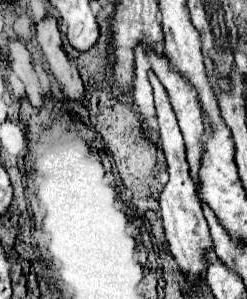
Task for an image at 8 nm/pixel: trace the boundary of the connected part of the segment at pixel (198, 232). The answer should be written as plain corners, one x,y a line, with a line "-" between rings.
149,70
149,82
151,82
153,92
155,92
155,108
157,108
157,118
159,118
161,148
165,152
167,166
169,166
169,182
167,182
165,190
161,192
161,200
159,200
161,212
163,212
163,226
165,226
169,250
177,258
181,272
187,274
187,278
191,282
197,282
199,274
205,270
203,248
207,248
207,244
211,244
211,236
209,236
209,228
207,228
207,222
205,222
203,212
201,212
201,204
199,204
193,180
189,176
189,166
185,160
185,144
183,144
183,136
179,132
179,126
177,126
175,112
171,108
169,96
167,96
163,84
159,82
159,78
155,76
153,70

